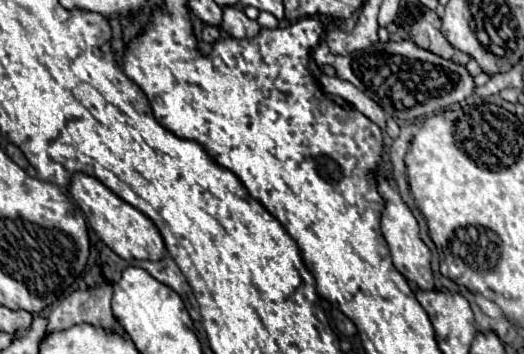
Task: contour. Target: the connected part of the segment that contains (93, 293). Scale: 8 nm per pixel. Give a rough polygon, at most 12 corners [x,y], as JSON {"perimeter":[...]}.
{"perimeter":[[108,281],[76,289],[52,307],[48,331],[92,323],[122,331]]}

